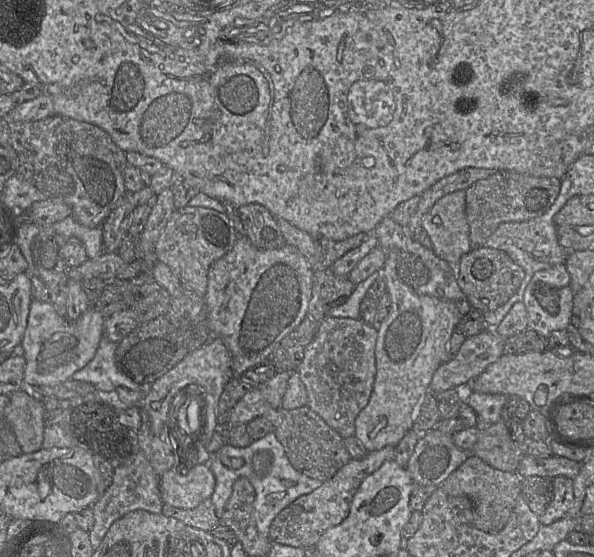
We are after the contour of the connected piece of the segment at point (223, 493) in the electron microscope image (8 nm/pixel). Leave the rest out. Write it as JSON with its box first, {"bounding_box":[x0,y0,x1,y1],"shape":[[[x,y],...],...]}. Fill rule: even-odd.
{"bounding_box":[207,428,323,537],"shape":[[[217,428],[207,444],[207,450],[210,453],[209,467],[216,480],[211,500],[217,517],[221,519],[224,513],[225,504],[232,494],[234,482],[240,477],[245,477],[255,491],[253,508],[257,530],[266,537],[268,537],[273,519],[282,509],[298,497],[311,493],[323,483],[321,480],[304,475],[292,466],[273,429],[263,438],[252,441],[249,446],[234,447],[226,442],[226,432]],[[222,457],[241,458],[243,465],[237,469],[228,468],[222,463]],[[286,481],[289,481],[291,486],[287,487]]]}

